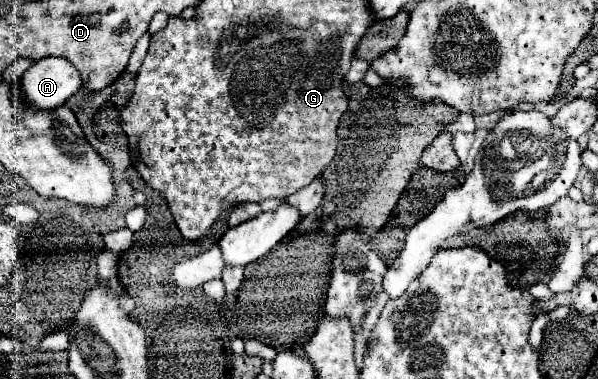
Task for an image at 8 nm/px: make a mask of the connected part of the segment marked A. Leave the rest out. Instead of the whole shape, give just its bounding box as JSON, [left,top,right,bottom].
[21,58,81,110]

